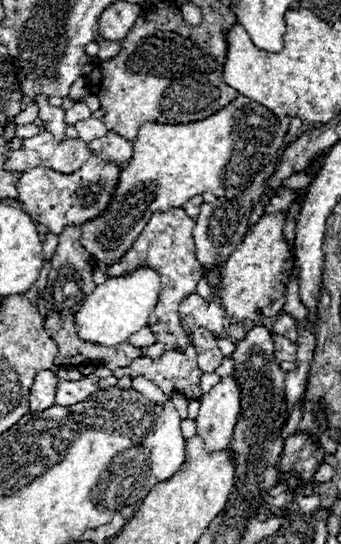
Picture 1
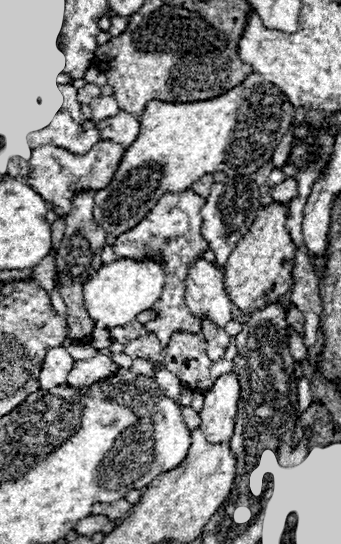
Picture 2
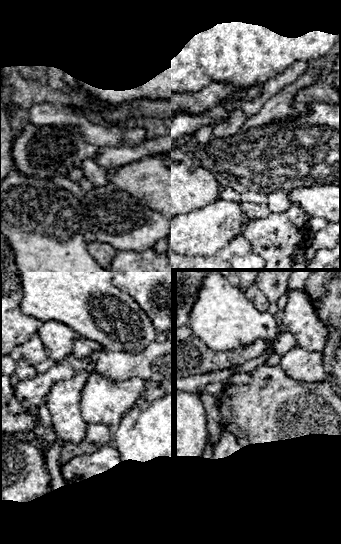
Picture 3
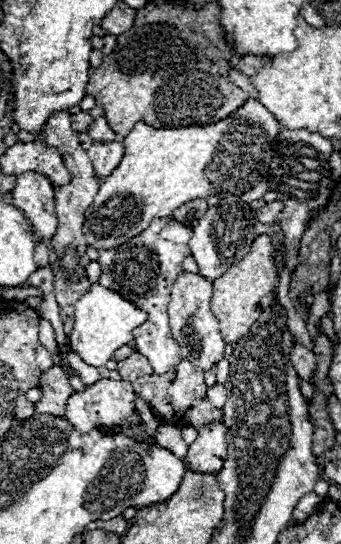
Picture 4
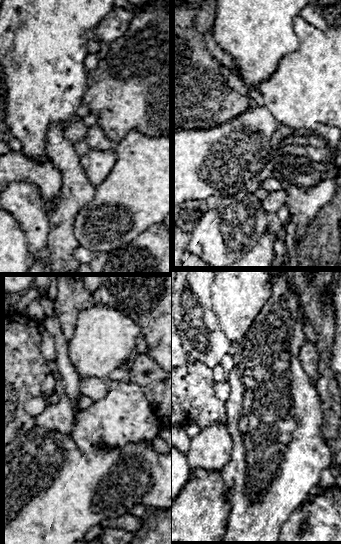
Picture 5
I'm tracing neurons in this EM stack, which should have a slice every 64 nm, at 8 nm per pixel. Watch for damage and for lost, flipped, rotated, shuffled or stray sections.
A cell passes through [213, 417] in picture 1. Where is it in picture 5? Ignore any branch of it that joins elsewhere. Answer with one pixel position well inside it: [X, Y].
[212, 448]

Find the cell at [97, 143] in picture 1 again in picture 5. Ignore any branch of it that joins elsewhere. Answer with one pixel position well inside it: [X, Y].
[98, 164]

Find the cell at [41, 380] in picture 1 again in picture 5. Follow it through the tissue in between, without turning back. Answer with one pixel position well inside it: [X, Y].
[60, 416]

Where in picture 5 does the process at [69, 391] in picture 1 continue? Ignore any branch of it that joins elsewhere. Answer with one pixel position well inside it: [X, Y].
[121, 415]

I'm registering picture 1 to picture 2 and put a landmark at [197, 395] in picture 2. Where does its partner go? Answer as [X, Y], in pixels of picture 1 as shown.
[191, 410]

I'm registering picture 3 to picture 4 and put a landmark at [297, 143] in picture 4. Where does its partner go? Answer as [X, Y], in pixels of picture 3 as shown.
[24, 157]

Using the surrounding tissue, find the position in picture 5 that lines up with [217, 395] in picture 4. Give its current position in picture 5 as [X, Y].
[222, 386]

